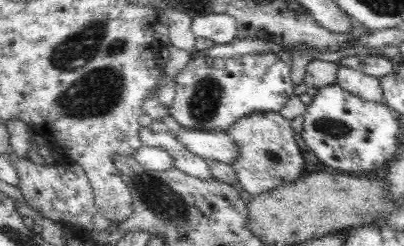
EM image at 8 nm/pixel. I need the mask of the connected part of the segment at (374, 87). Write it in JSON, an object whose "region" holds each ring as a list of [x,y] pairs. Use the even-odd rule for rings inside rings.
{"region":[[[341,65],[337,70],[337,83],[348,93],[356,95],[364,101],[386,104],[380,79],[375,76]]]}

